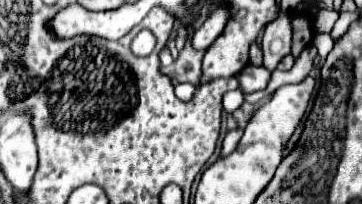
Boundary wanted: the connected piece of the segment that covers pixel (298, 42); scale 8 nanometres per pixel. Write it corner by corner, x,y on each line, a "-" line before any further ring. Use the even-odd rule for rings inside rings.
294,16
294,48
292,54
298,54
312,42
312,22
306,16

